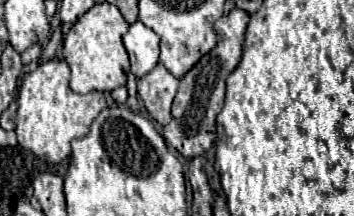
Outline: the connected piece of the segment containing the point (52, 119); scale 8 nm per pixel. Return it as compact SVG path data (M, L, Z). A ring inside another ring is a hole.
M52 59L38 63L28 71L16 93L16 135L18 143L32 151L36 157L46 159L48 163L60 163L70 155L70 141L88 133L90 123L106 107L106 99L100 91L78 95L68 87L68 65L64 61Z

